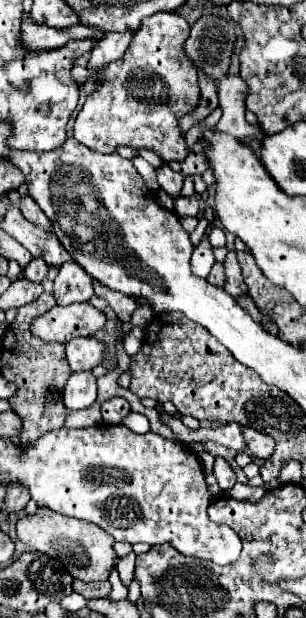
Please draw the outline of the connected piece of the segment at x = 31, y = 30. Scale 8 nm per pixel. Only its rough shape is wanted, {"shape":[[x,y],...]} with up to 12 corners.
{"shape":[[21,24],[21,46],[53,50],[69,40],[101,40],[103,32],[75,24],[45,28]]}

